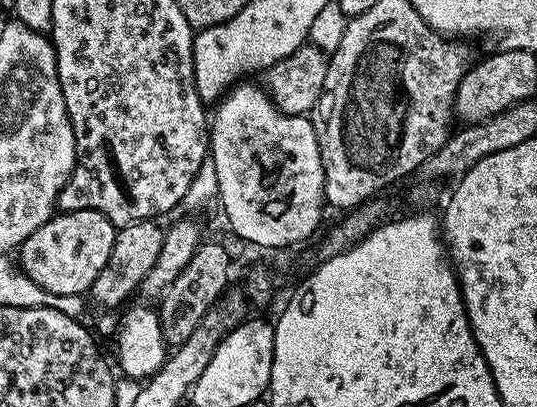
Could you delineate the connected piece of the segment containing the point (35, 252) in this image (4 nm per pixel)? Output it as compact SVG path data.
M97 210L60 211L37 230L33 230L26 242L19 245L18 267L23 275L49 294L82 297L90 293L97 274L105 270L105 262L109 262L109 254L113 250L116 231L109 218Z

